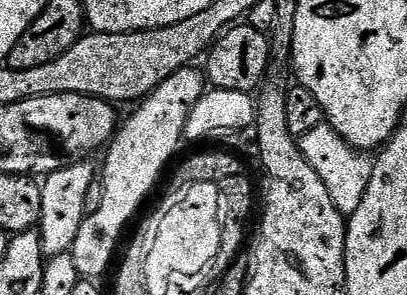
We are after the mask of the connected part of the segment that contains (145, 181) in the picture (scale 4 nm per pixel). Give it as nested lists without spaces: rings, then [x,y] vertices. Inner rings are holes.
[[[188,65],[186,67],[182,67],[181,70],[178,70],[177,73],[171,74],[169,77],[165,79],[155,89],[153,92],[148,94],[144,100],[142,100],[135,108],[135,113],[127,120],[124,120],[124,123],[120,126],[120,129],[118,132],[116,132],[116,135],[111,140],[111,142],[108,144],[108,147],[106,148],[104,157],[105,157],[105,163],[103,165],[103,171],[101,167],[101,187],[103,183],[103,191],[101,193],[101,203],[98,205],[95,213],[90,212],[85,218],[81,225],[81,227],[78,230],[77,238],[74,242],[74,245],[71,246],[70,253],[72,255],[72,259],[74,259],[75,267],[77,267],[77,271],[79,275],[82,278],[85,279],[98,279],[97,277],[101,276],[109,267],[109,263],[113,259],[113,255],[115,253],[115,249],[117,247],[117,243],[127,225],[127,223],[134,217],[135,213],[138,211],[139,207],[142,205],[145,197],[148,195],[149,191],[154,187],[157,179],[160,177],[163,169],[166,167],[167,163],[172,159],[173,155],[176,153],[180,143],[183,143],[184,140],[184,134],[185,134],[185,127],[186,123],[188,121],[188,118],[190,117],[190,113],[192,109],[194,109],[195,105],[199,100],[202,98],[203,94],[207,91],[207,81],[204,77],[204,74],[199,70],[195,70],[194,66]]]

